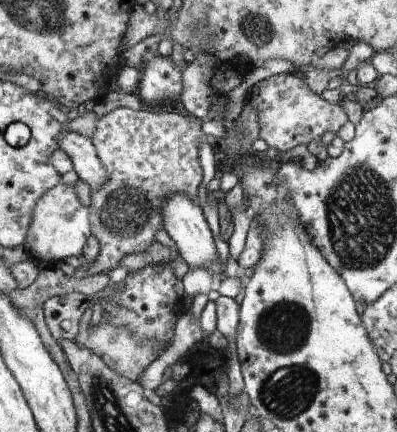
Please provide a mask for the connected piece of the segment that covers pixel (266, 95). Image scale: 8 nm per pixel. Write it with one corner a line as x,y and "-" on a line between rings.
299,72
273,75
264,79
259,88
256,84
252,86
245,97
251,107
257,110
259,138
280,152
288,152
300,144
308,145
326,132
337,133
348,120
340,102
324,102
324,98
314,94
298,75

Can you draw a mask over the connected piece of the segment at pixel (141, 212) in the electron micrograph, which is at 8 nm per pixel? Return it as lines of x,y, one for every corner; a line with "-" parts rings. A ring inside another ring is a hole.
118,106
117,109
107,112
104,116
98,119
96,122
96,129
94,130
92,142
94,148
97,150
98,158
104,165
107,172
107,181
104,187
94,189
91,191
91,204
88,208
90,210
91,219
91,234
94,235
99,242
99,255
97,261
94,263
94,268
88,272
88,274
100,273
100,270
107,270
115,268
117,264
129,254
138,254
147,251
154,243
156,243
155,231
163,227
163,204
167,198
174,196
176,193
186,195
192,198
194,202
200,206
198,199
198,186
202,184
202,166
200,166
200,160
198,160
198,140
202,140
202,132
200,132
200,121
198,118
186,117
178,114
172,109
163,108
159,112
156,110
133,110
129,107
-
176,134
188,134
186,138
182,138
182,142
176,142

